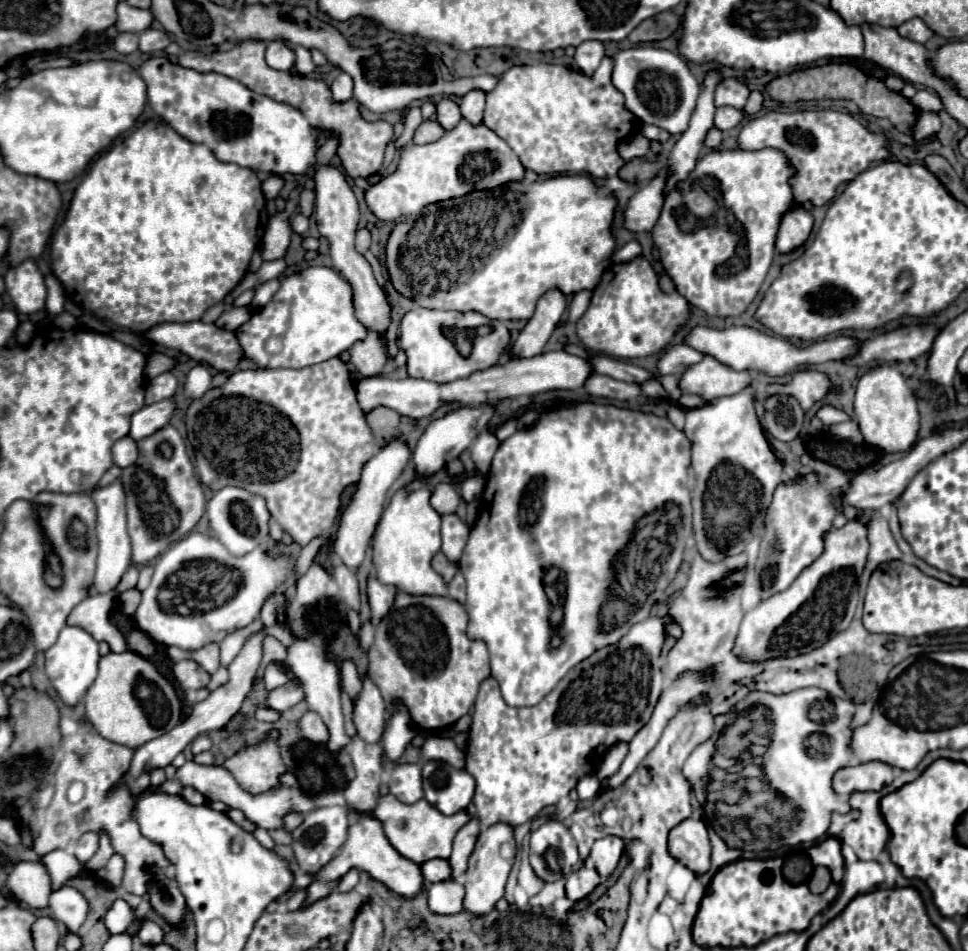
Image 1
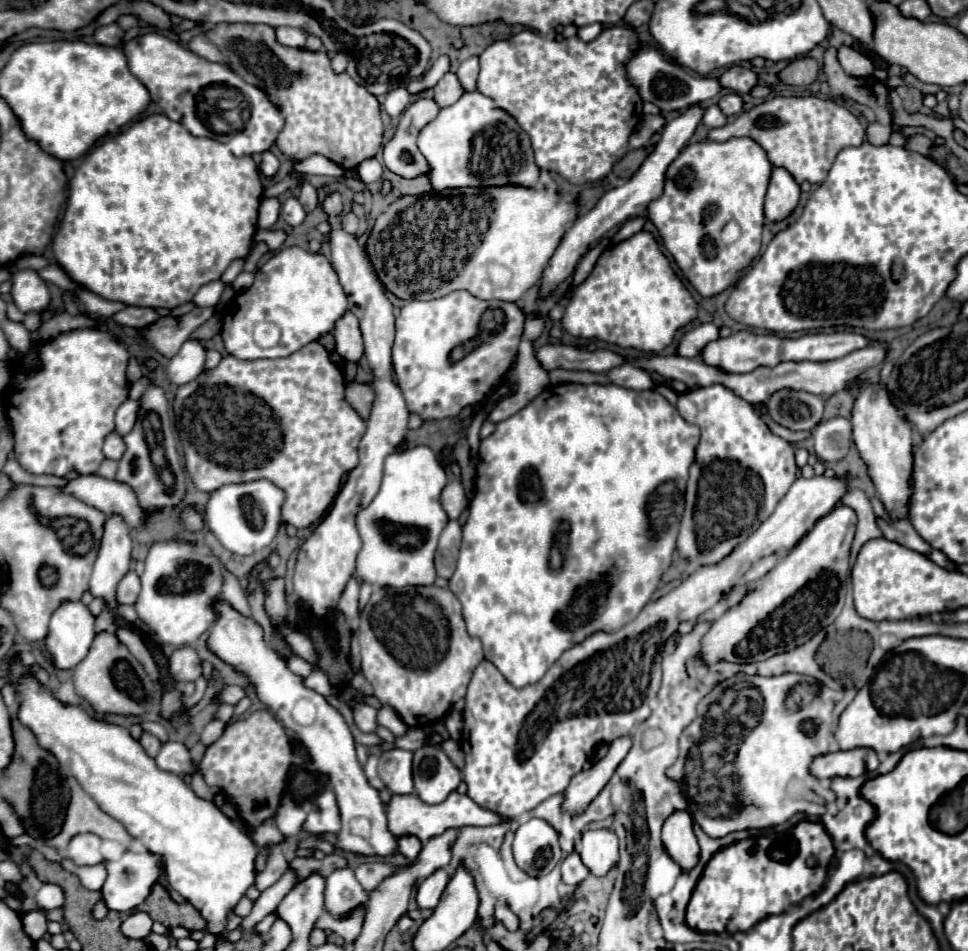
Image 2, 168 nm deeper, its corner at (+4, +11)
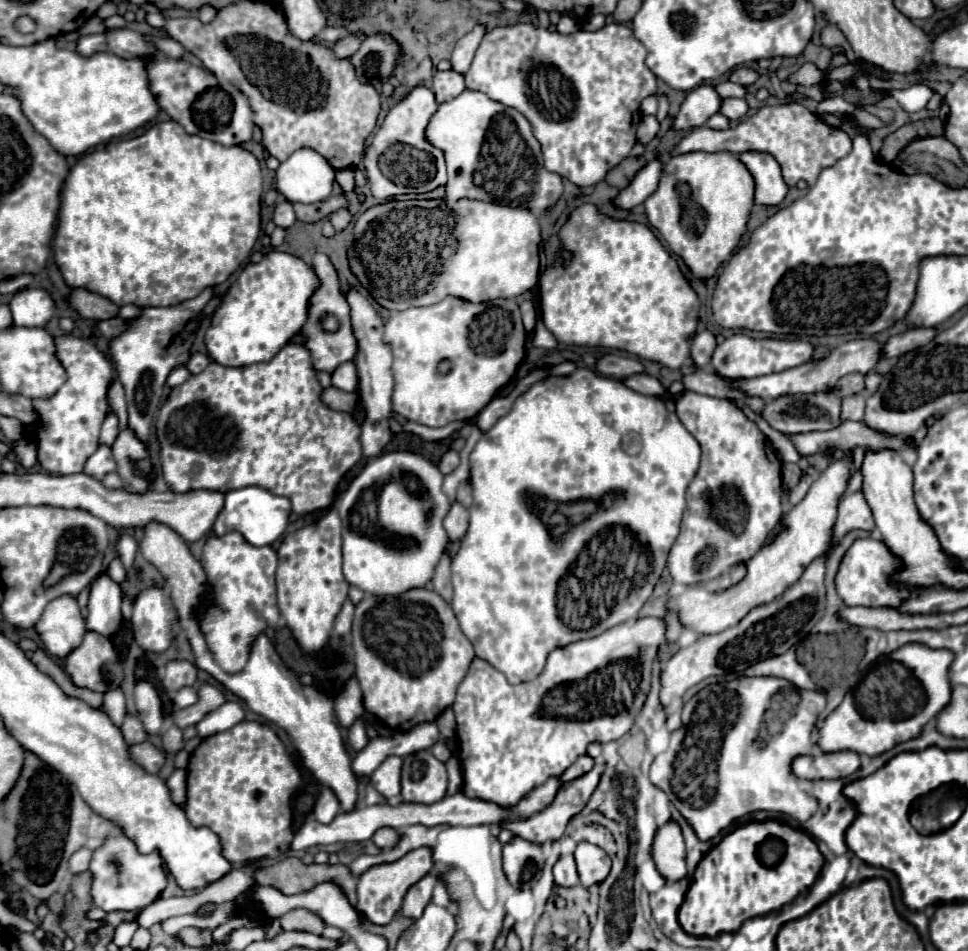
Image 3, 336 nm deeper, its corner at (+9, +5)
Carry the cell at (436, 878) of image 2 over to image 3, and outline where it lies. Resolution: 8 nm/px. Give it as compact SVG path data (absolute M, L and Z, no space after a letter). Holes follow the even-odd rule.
M432 873L424 875L424 879L420 879L418 883L414 883L414 885L408 889L408 893L404 895L404 903L402 903L402 907L400 907L400 913L402 913L404 917L418 919L418 917L422 915L424 907L426 907L426 905L430 903L430 899L432 899L432 891L434 891L436 883L438 883L438 877L432 875Z

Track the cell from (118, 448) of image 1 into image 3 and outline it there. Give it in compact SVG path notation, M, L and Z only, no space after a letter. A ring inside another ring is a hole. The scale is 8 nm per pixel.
M100 445L96 453L90 455L90 459L86 461L84 473L92 475L94 479L102 479L106 473L112 473L112 471L116 471L116 461L112 457L112 451L108 445Z

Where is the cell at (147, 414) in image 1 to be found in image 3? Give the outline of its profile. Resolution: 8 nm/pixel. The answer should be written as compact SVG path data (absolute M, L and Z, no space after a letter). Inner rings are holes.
M110 413L106 419L104 419L104 425L102 425L102 431L100 431L100 443L102 445L112 445L118 437L118 417L114 413Z

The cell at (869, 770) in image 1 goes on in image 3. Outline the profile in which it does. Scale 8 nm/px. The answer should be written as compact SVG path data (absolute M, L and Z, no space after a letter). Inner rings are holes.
M854 751L822 753L818 757L802 755L792 761L792 773L800 779L844 779L860 767L860 757Z

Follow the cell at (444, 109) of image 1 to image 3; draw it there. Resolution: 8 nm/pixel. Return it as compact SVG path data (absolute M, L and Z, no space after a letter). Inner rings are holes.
M436 71L434 75L434 85L432 91L436 93L436 101L438 103L446 103L450 99L454 99L456 95L460 95L466 89L464 85L464 75L456 73L456 71Z

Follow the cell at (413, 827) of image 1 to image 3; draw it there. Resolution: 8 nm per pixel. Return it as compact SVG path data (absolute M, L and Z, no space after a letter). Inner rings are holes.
M596 763L590 773L586 773L586 775L580 777L580 779L574 779L574 781L566 783L566 785L562 787L562 791L556 795L554 803L552 803L548 809L544 809L544 811L532 815L530 819L518 819L518 821L512 821L512 823L506 823L506 827L508 827L510 831L514 831L516 835L520 835L522 839L532 839L532 843L540 843L540 845L544 845L546 841L560 839L560 837L564 835L564 829L566 829L570 817L574 817L576 813L580 813L580 811L586 807L586 803L588 803L592 791L596 789L596 785L598 785L598 781L600 781L600 775L602 775L600 771L602 771L602 763Z

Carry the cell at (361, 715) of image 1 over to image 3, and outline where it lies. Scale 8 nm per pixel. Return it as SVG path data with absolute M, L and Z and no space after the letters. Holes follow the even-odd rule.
M358 719L350 729L348 729L348 743L352 745L352 749L360 751L366 747L368 743L368 735L366 735L366 727L364 727L364 721Z

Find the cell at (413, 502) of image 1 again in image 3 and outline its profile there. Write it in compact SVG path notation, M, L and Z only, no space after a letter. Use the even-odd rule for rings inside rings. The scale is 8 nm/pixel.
M390 451L372 459L348 488L339 494L336 509L342 519L342 571L350 585L362 589L364 593L382 597L400 595L414 587L424 587L432 579L434 567L440 561L440 555L444 553L444 547L448 543L448 535L442 527L442 521L448 513L450 501L442 493L442 479L444 475L438 471L438 467L424 459L422 455L410 451ZM404 473L414 475L426 487L428 499L418 499L406 489L402 481ZM368 489L376 489L378 493L376 501L380 527L388 533L406 539L408 541L406 547L392 549L384 541L368 537L352 527L352 509L356 503L360 503Z

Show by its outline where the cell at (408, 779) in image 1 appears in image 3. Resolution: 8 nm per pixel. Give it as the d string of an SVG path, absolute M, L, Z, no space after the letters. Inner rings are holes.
M392 755L384 759L370 777L372 787L376 787L376 791L380 791L386 799L400 795L400 767L402 767L402 759Z

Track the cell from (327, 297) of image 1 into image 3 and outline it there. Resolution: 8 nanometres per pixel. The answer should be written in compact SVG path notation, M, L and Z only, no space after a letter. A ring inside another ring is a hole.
M270 251L260 263L246 263L210 317L210 327L204 335L210 359L226 367L246 367L270 361L300 333L306 321L308 299L318 285L320 281L312 267L290 253Z

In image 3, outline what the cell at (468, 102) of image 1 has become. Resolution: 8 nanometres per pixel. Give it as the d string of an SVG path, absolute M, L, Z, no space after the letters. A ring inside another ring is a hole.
M474 25L474 29L470 33L466 33L464 37L460 37L456 41L456 47L454 47L454 53L452 53L452 69L454 71L458 71L458 73L468 71L484 33L486 33L484 25Z

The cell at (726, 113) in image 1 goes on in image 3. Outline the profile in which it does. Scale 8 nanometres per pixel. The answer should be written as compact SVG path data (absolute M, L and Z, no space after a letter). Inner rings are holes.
M724 99L720 113L724 113L730 121L738 121L748 113L748 103L744 99Z

